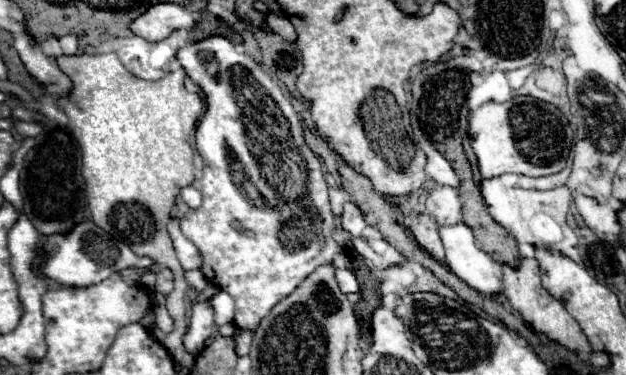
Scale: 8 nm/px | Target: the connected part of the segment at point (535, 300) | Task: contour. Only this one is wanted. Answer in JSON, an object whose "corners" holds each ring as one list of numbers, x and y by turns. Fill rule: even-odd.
{"corners":[[523,258,521,266,517,270,503,266,503,286,505,286,505,296,509,298,511,306,523,316,523,320,527,324,531,324,533,330,543,332,549,340,555,340,557,344,565,346,571,352,577,352,577,354,591,352,591,346,589,346,587,338,583,336,579,324,573,320,573,316,565,310,565,306,557,298,551,298,551,294,541,286,537,260]]}

